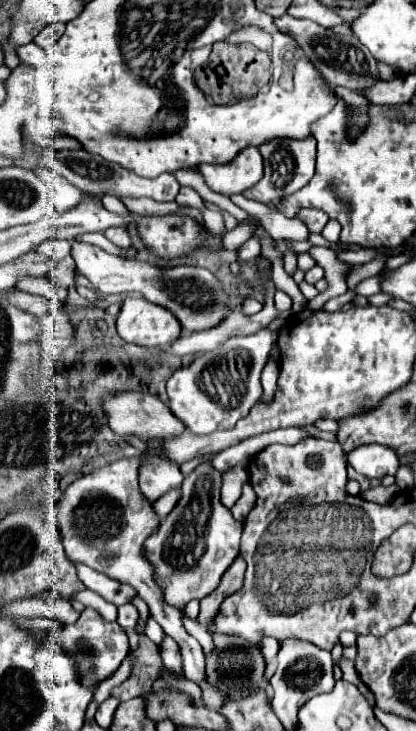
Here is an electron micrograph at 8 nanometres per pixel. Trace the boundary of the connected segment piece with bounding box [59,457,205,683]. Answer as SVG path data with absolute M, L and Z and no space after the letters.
M139 457L121 459L89 475L83 475L73 485L69 485L69 489L63 491L59 499L59 525L65 553L71 561L85 563L95 571L109 575L111 579L131 585L137 595L149 605L151 617L179 645L187 679L199 683L199 677L203 677L205 661L203 649L199 641L185 631L181 611L171 609L163 601L163 591L159 589L159 585L155 585L155 579L151 577L151 565L147 565L141 551L145 537L155 533L155 529L159 527L159 517L155 515L151 503L147 499L141 499L137 469Z

